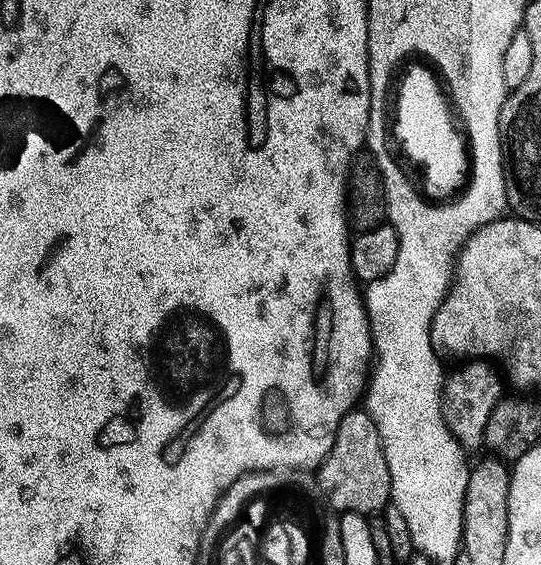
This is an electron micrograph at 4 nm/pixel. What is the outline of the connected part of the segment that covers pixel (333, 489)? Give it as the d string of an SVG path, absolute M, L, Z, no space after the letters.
M353 409L344 415L338 425L334 445L318 468L318 482L324 488L324 494L327 495L329 503L337 512L357 511L368 517L373 513L383 512L384 508L389 506L392 498L390 465L386 461L386 453L382 445L382 437L378 433L378 425L374 425L374 417L369 415L367 410Z

